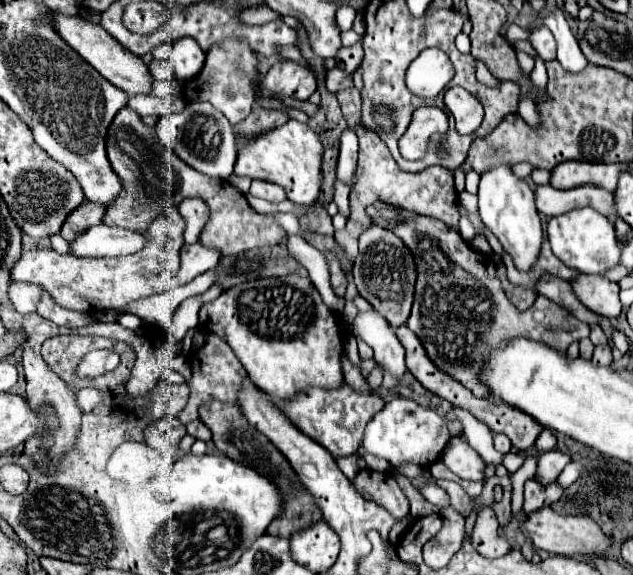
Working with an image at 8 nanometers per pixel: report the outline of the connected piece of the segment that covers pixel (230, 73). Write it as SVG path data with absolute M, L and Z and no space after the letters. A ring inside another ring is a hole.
M222 42L222 46L214 46L210 54L206 54L204 64L204 76L198 74L198 100L210 102L216 110L220 110L232 124L238 124L240 120L250 114L256 92L252 90L252 82L256 76L256 54L250 54L250 46L246 42Z

